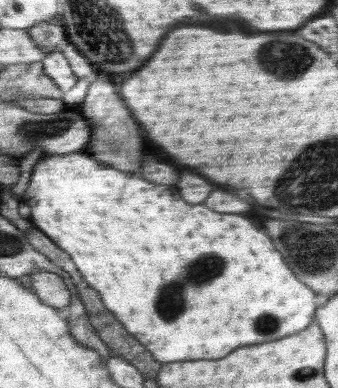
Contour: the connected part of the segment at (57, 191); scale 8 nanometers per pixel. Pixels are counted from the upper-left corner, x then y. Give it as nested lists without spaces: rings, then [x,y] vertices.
[[[86,151],[63,155],[43,154],[32,168],[28,188],[20,203],[30,206],[28,219],[36,229],[42,231],[53,244],[71,256],[83,279],[92,289],[99,292],[105,308],[124,325],[130,335],[150,350],[159,363],[176,363],[180,360],[218,360],[240,346],[262,344],[262,342],[272,342],[272,340],[295,335],[310,323],[315,322],[315,312],[320,303],[320,297],[307,284],[296,278],[295,272],[292,272],[286,261],[282,260],[280,252],[276,252],[276,247],[272,246],[272,240],[266,238],[266,234],[258,230],[254,221],[246,218],[243,213],[222,214],[210,210],[205,203],[186,204],[174,190],[166,190],[166,186],[162,184],[146,182],[136,174],[130,176],[120,169],[108,168],[88,155]]]

